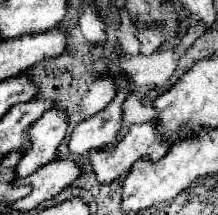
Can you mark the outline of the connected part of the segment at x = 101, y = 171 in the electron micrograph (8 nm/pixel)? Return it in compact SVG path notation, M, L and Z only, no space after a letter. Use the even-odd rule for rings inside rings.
M148 121L120 129L114 145L104 147L102 151L90 151L88 157L98 183L110 183L126 175L138 159L146 157L150 161L158 161L168 149L170 147L166 147L166 143L158 143L154 123Z

